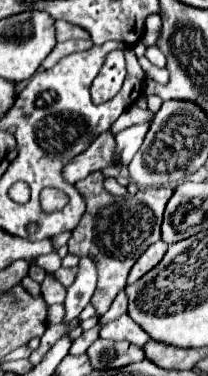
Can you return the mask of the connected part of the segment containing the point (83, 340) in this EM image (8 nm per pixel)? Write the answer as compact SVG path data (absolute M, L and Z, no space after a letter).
M94 326L92 330L86 330L80 338L76 338L72 342L72 348L70 348L70 354L84 354L88 350L88 346L98 338L98 326Z

